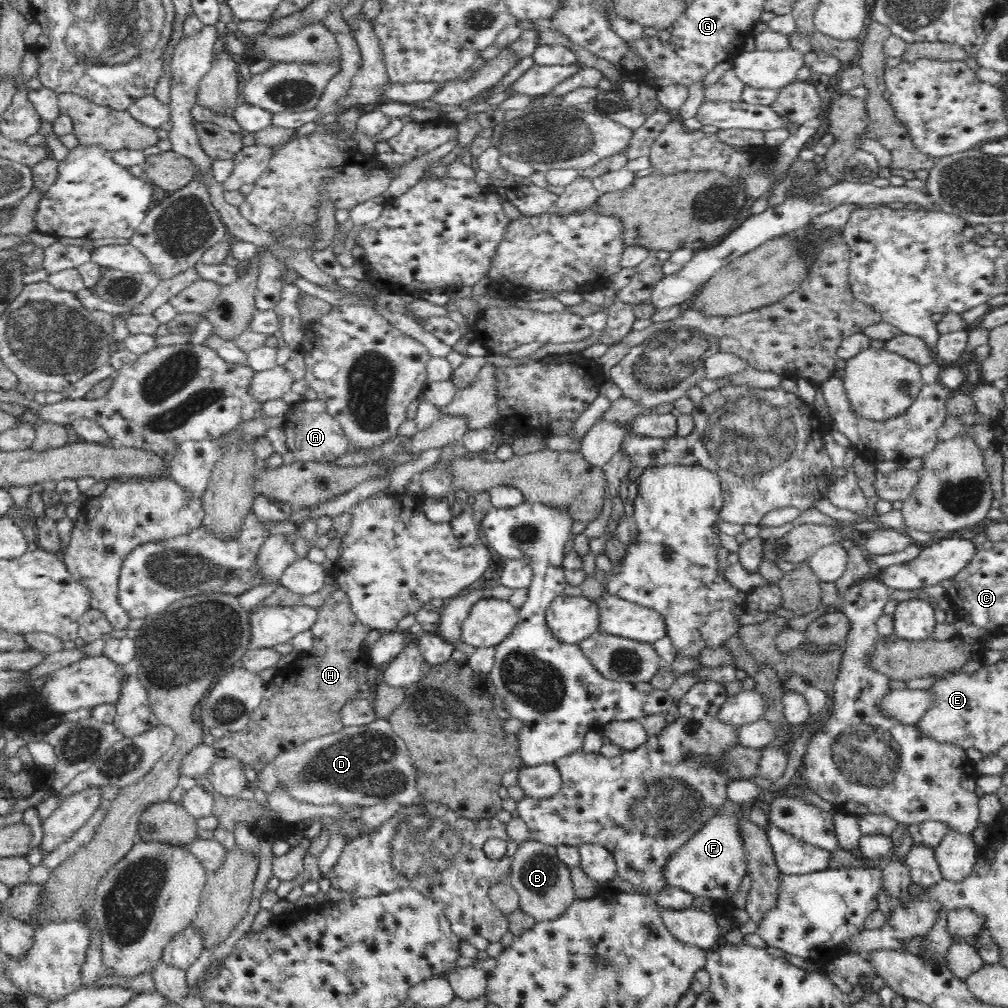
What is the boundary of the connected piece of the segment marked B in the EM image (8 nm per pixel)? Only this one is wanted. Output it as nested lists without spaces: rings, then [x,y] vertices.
[[[536,840],[519,844],[508,879],[519,894],[519,908],[538,922],[559,917],[575,899],[570,867],[560,860],[556,846]]]

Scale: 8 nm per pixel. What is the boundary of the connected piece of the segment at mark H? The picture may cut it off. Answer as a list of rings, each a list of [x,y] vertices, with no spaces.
[[[339,586],[323,600],[317,611],[316,622],[310,627],[313,634],[312,646],[300,652],[296,660],[280,669],[273,680],[266,682],[262,702],[250,714],[248,725],[243,731],[226,732],[225,736],[216,739],[213,747],[217,758],[234,757],[258,772],[278,754],[292,750],[292,747],[300,746],[309,739],[342,730],[344,724],[341,722],[341,709],[349,701],[371,699],[372,684],[367,681],[366,675],[371,657],[362,646],[371,628],[358,620],[352,612],[349,596]]]

